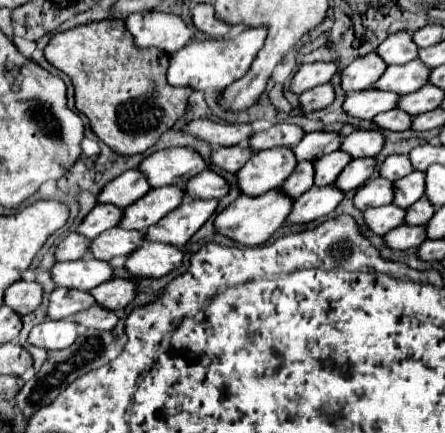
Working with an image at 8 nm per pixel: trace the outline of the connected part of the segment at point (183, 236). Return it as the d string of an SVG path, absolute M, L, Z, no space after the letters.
M188 197L178 209L174 209L174 213L168 213L162 221L158 221L158 225L146 229L146 239L182 247L214 215L216 207L216 199Z

